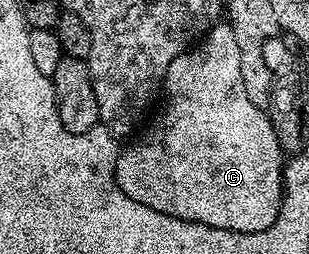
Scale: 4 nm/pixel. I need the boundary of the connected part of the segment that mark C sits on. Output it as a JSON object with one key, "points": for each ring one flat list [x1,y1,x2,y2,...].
{"points":[[213,22,199,42,170,61,164,74,162,99,163,95,164,108,157,113,156,120,133,143,119,148,116,183,122,193,158,213,230,229,234,233,270,229,284,202,286,153,278,145,267,110,246,97,246,85,242,85,242,53,238,53,238,41,229,23]]}

